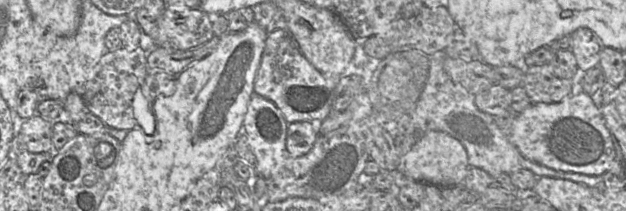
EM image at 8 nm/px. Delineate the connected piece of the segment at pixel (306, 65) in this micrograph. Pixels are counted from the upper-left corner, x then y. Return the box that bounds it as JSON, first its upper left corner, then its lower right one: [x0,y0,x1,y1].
[254,29,337,123]

